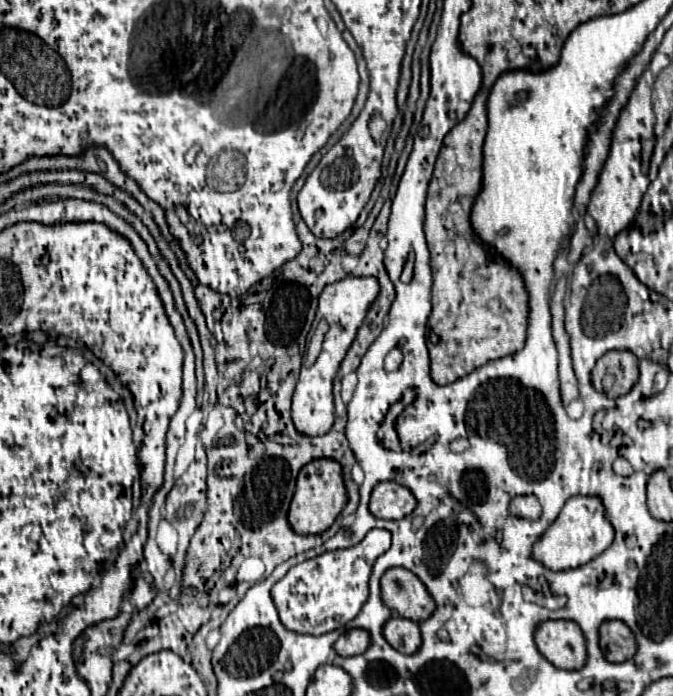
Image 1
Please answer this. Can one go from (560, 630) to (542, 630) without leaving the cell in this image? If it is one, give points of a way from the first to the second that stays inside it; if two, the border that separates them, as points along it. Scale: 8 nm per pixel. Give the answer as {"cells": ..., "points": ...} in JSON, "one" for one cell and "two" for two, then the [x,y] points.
{"cells":"one","points":[[543,629]]}

